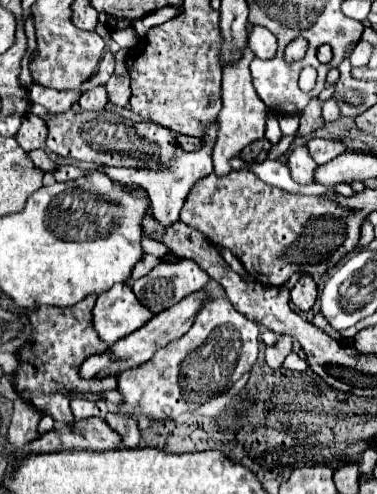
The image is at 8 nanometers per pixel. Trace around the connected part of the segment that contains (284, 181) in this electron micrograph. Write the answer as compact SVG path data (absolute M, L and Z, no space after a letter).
M235 157L231 161L231 167L233 169L249 169L257 177L261 177L261 181L265 181L267 185L279 187L279 189L289 191L289 193L299 193L299 195L331 195L333 193L331 187L321 187L317 183L313 183L313 185L297 185L291 179L289 169L281 161L269 161L269 159L265 159L261 163L253 163L251 167L245 167L245 163L239 157Z

